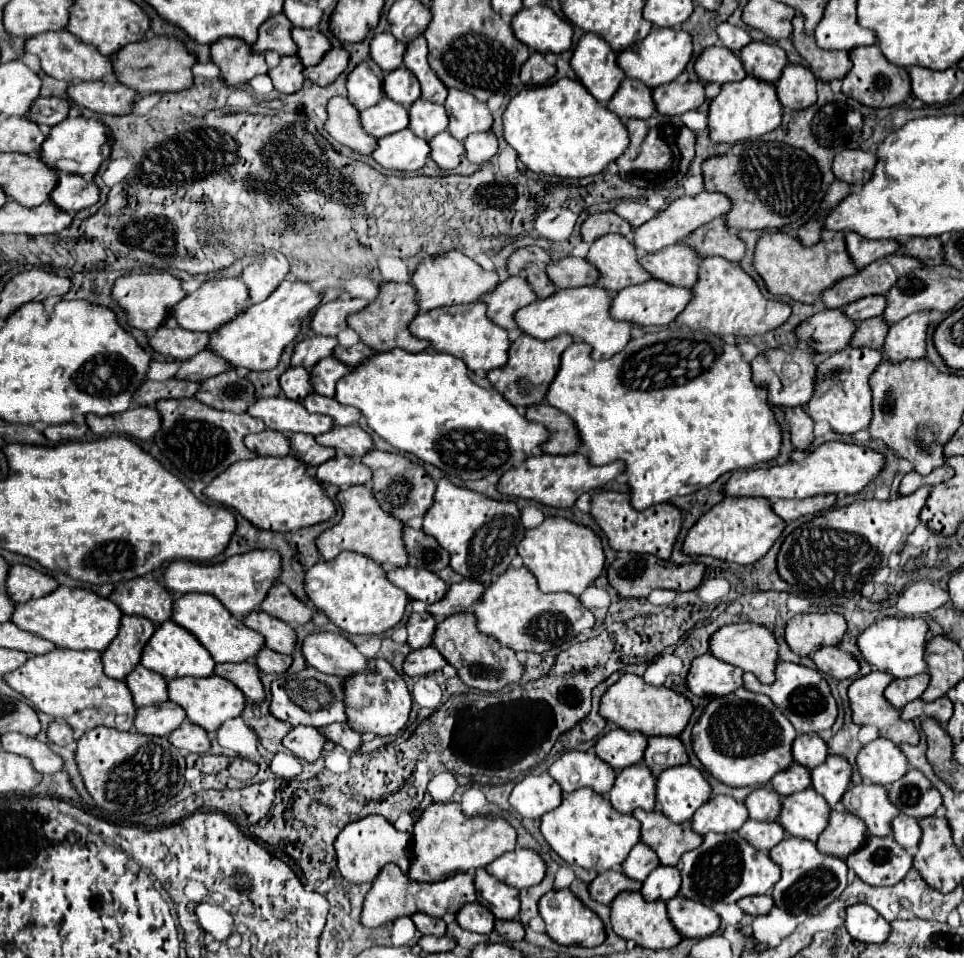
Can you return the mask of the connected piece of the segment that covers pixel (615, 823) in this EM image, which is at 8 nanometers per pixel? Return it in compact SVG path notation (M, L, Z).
M580 788L576 792L564 794L562 796L562 804L558 808L554 808L552 812L542 816L542 824L540 824L540 832L544 836L544 840L550 844L550 848L570 866L580 866L586 870L596 870L596 872L606 872L606 870L620 870L620 864L624 862L624 858L628 856L628 852L632 850L632 846L636 842L640 842L640 824L638 820L634 820L634 816L630 814L620 814L610 806L610 800L590 792L590 788Z

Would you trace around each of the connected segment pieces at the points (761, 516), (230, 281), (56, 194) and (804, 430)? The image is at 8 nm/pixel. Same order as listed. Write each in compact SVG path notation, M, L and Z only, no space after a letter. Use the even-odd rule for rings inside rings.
M726 496L706 514L702 514L700 520L690 528L682 552L690 556L714 556L736 564L754 564L774 546L784 528L786 522L770 508L768 500L758 500L758 496L734 500Z
M220 278L220 280L208 280L204 282L196 292L188 294L184 300L180 300L174 306L172 316L180 322L186 330L202 330L202 332L216 332L222 324L234 320L234 316L242 314L248 308L248 288L242 280L234 278ZM236 308L236 312L234 312Z
M60 174L50 202L64 212L78 212L98 202L98 186L76 174Z
M802 406L786 408L786 420L790 424L794 448L808 450L814 442L814 420L810 420L810 416L806 416L806 410Z

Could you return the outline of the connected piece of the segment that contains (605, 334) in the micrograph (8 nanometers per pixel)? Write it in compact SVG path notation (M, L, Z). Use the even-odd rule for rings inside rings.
M598 284L558 290L544 300L536 300L516 312L516 322L524 334L530 334L538 340L550 340L560 334L578 336L592 346L594 360L618 354L632 338L632 324L622 324L622 320L610 320L610 292L606 292L606 288Z

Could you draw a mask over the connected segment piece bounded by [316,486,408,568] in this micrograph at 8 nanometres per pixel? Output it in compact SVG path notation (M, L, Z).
M350 486L348 490L342 490L338 494L340 506L344 510L342 520L332 526L330 530L322 532L316 540L318 550L322 552L324 560L332 560L342 550L354 550L364 556L374 558L386 568L392 566L408 566L406 548L402 544L402 520L394 520L394 516L388 516L388 512L382 512L378 500L374 500L374 492L370 486Z

